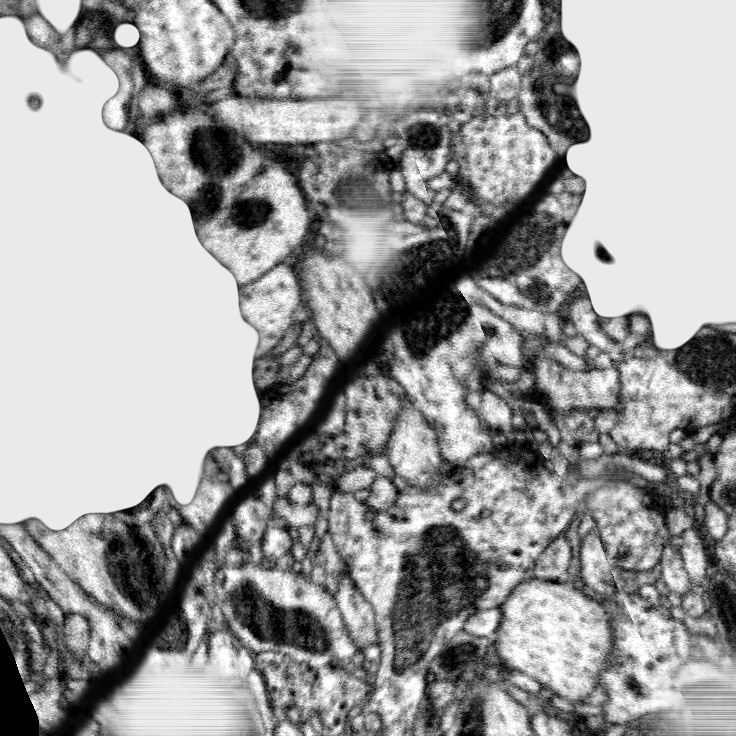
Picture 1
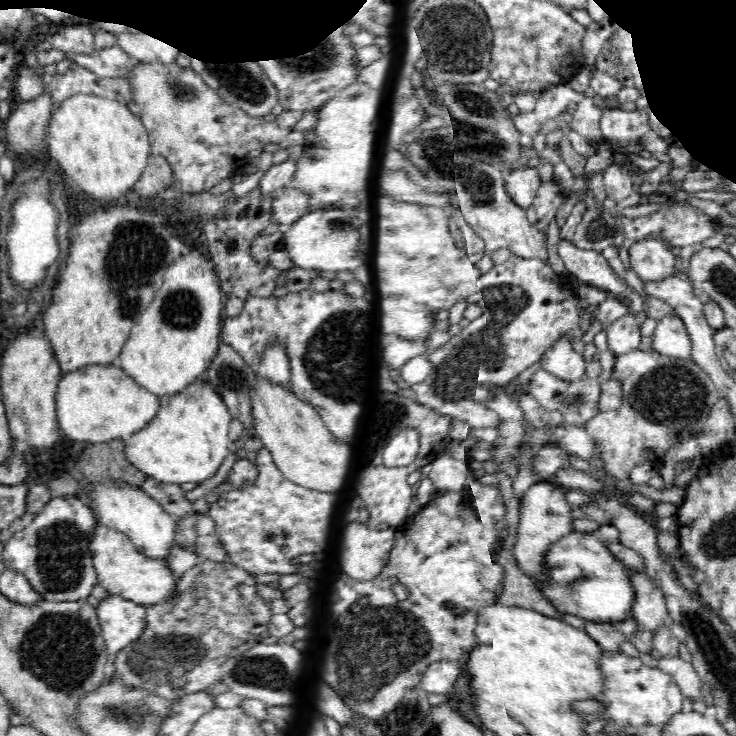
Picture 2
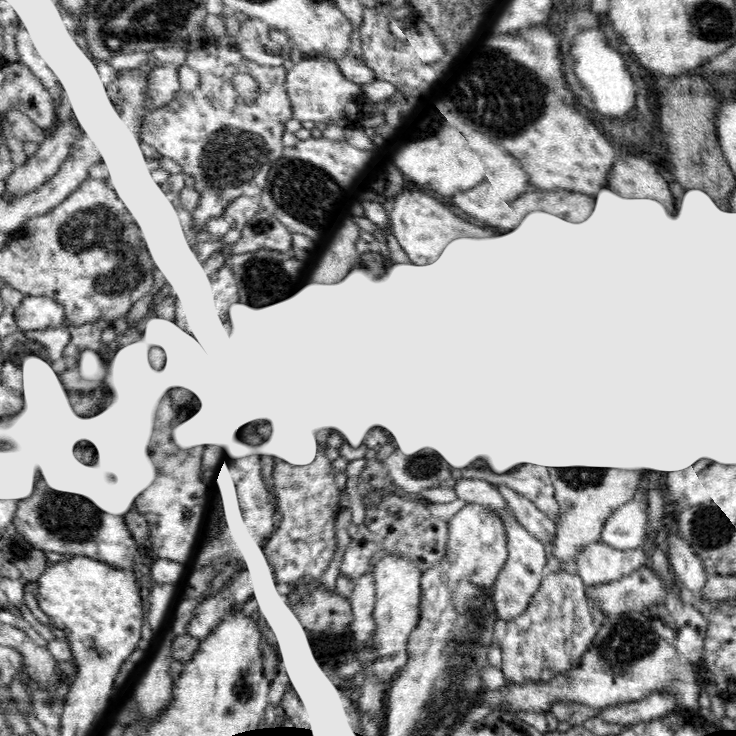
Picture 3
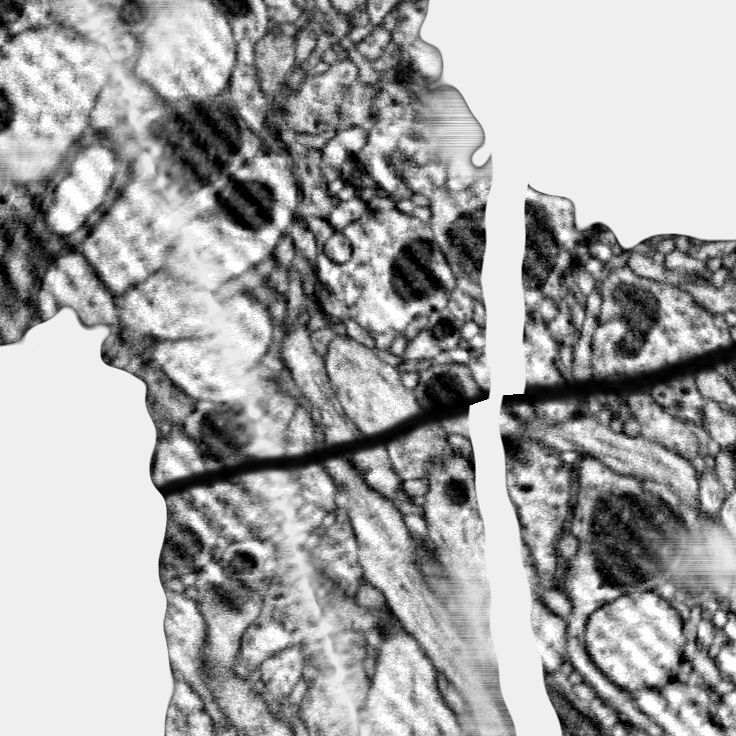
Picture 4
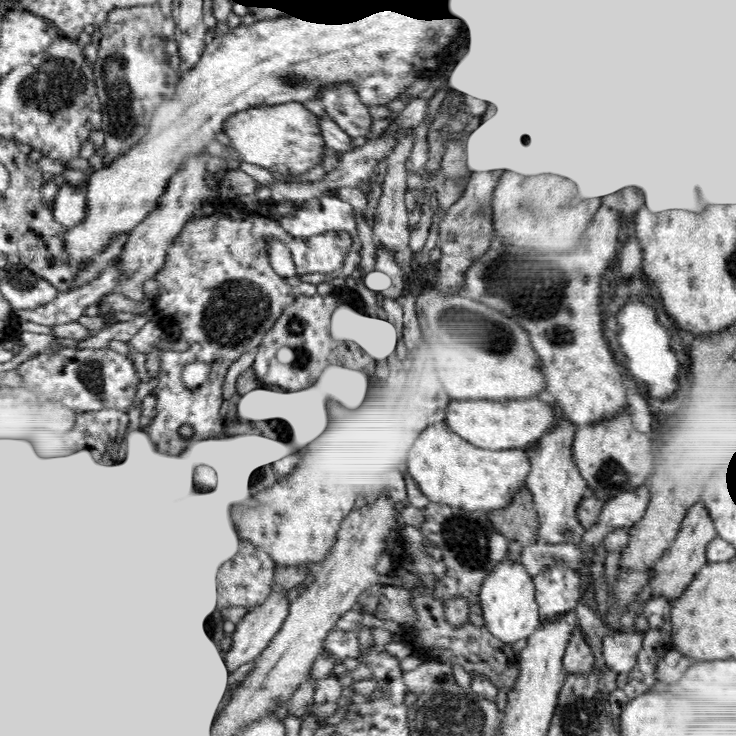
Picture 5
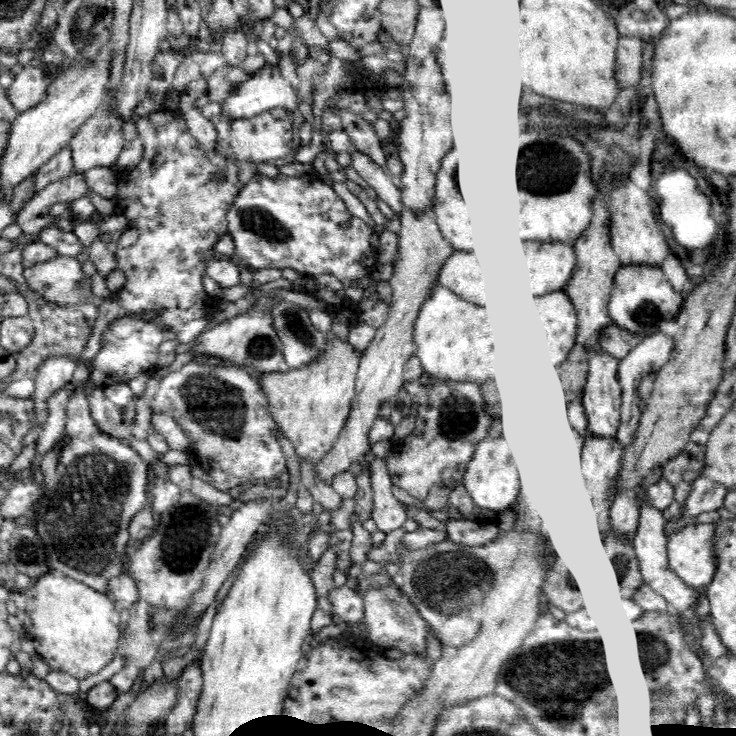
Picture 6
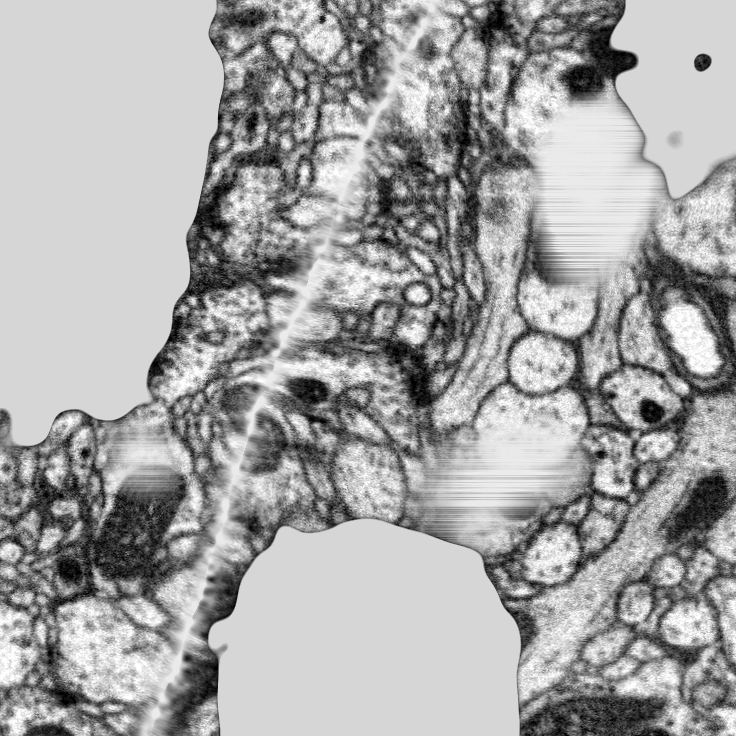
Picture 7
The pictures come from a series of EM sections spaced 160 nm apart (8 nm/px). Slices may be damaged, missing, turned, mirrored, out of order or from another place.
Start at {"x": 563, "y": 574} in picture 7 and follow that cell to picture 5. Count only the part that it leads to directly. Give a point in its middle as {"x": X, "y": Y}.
{"x": 507, "y": 601}

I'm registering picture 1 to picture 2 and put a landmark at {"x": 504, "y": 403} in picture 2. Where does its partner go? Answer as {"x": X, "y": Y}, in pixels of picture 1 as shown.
{"x": 554, "y": 347}

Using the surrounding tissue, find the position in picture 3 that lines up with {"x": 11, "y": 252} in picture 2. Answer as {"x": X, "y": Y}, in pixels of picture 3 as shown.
{"x": 612, "y": 44}

